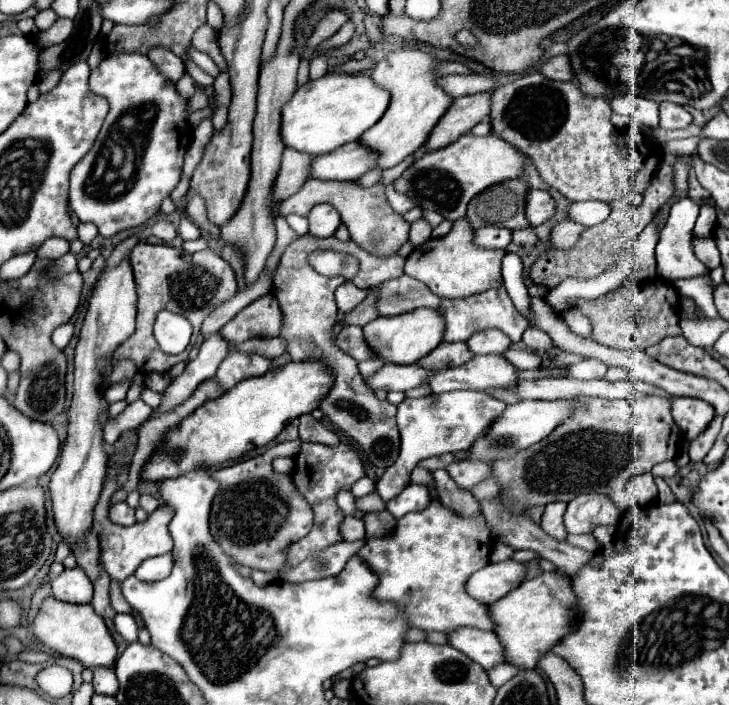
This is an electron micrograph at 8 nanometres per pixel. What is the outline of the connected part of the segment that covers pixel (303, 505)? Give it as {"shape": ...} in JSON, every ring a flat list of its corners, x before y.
{"shape":[[300,440,282,442,260,456,212,472,212,478,220,486,212,502,210,532,234,562,254,570,260,568,264,572,274,572,286,564,284,550,312,530,314,512,310,504,300,498,290,476,278,474,272,468,274,458,296,456,300,444]]}

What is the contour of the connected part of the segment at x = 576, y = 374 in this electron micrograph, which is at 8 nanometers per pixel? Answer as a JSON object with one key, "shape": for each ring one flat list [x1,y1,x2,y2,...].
{"shape":[[582,360,578,364,568,366,568,376,570,378,580,378,580,380,594,380,594,378,604,378,608,366,600,364,598,360]]}

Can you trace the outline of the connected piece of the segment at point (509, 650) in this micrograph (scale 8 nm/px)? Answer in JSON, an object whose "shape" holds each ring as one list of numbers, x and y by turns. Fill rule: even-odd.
{"shape":[[542,572,534,580,524,580,516,590,490,604,488,616,494,624,494,634,504,644,504,660,518,668,536,668,538,658,572,632,574,604,576,596,572,594,570,578,558,572]]}

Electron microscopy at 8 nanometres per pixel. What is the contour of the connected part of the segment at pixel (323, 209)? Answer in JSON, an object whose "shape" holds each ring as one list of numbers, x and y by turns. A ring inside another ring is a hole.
{"shape":[[316,204,308,214,308,222,310,222,310,234,316,238,334,236,334,232,342,224,340,214,330,204]]}

